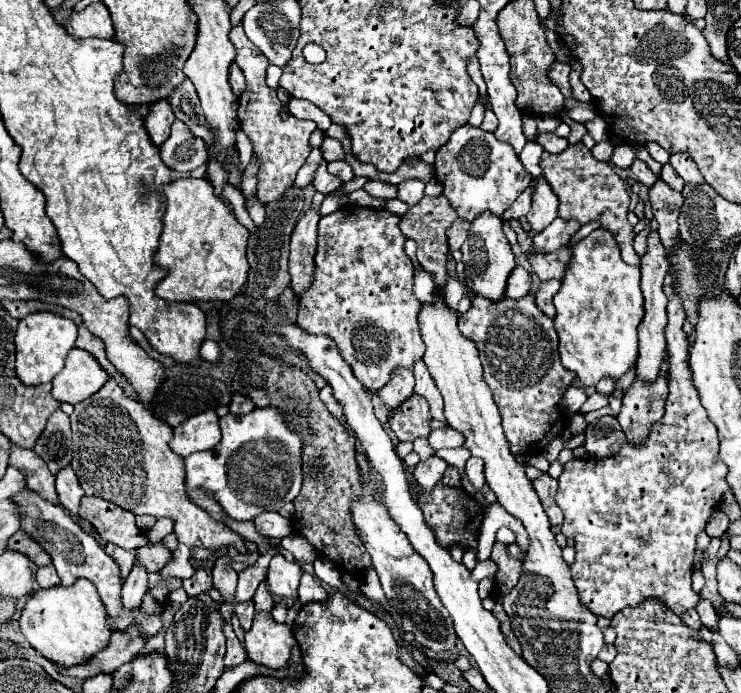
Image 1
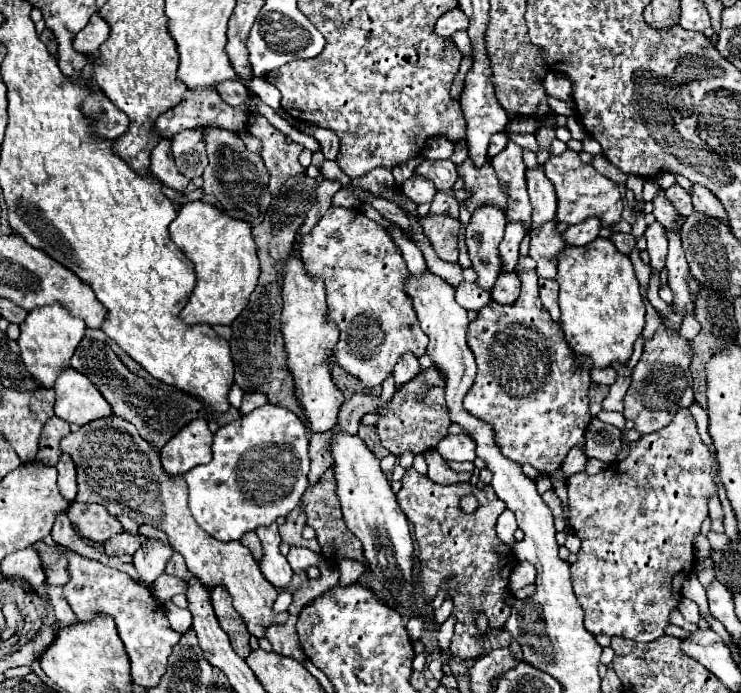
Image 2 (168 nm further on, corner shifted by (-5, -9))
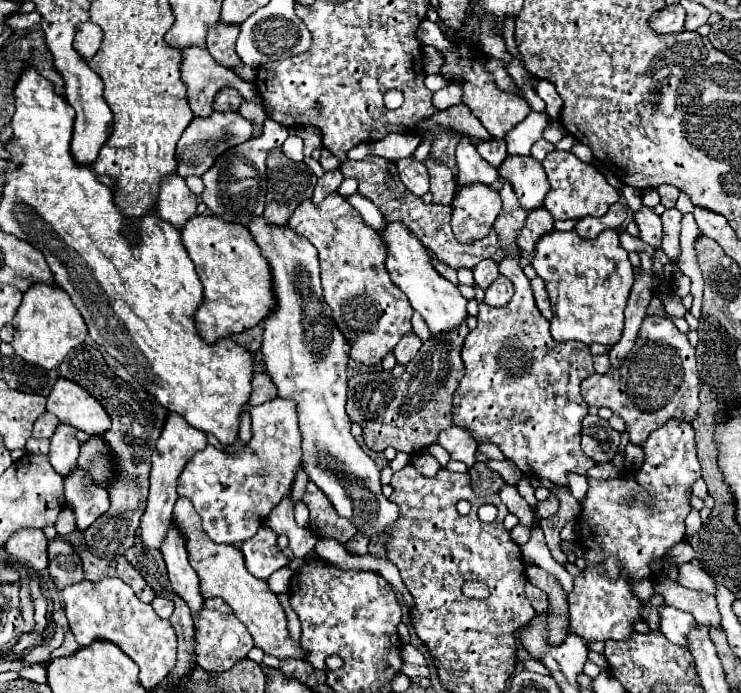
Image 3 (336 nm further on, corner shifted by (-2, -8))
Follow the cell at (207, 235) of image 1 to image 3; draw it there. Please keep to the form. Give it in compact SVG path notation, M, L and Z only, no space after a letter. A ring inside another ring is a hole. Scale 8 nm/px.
M197 215L185 229L181 229L181 239L205 287L205 303L197 311L195 319L199 335L209 345L231 337L233 333L253 329L269 317L275 307L273 275L247 227L213 215Z

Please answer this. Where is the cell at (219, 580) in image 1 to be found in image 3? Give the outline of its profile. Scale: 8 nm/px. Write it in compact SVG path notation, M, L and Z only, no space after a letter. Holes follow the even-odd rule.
M219 597L205 599L199 613L193 613L193 627L195 627L195 663L201 665L207 671L227 671L231 669L239 659L245 659L247 653L253 649L253 639L249 637L249 631L237 617L233 617L233 611L225 601Z

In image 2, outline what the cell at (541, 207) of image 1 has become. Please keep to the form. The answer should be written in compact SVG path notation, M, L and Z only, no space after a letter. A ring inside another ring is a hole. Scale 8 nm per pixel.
M538 166L534 170L528 170L526 172L526 182L528 182L530 202L534 206L530 228L536 230L542 224L556 220L556 192L552 190L552 184L544 176L542 166Z

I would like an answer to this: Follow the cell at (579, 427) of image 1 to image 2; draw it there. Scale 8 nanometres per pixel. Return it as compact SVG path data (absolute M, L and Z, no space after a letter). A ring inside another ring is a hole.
M574 446L574 448L568 452L568 456L566 456L564 464L562 464L564 476L566 476L566 478L570 478L572 474L582 472L582 470L584 470L584 464L586 464L586 454L584 454L584 448L582 448L582 446Z

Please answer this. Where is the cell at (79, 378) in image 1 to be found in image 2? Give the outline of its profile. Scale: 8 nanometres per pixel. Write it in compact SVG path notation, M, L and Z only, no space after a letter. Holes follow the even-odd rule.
M70 366L56 380L54 392L56 392L54 412L56 416L70 424L84 426L112 412L110 404L104 400L100 390L88 378L84 378L84 374Z

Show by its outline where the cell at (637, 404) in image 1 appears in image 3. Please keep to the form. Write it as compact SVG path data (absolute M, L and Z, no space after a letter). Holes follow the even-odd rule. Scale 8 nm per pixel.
M647 315L643 319L643 325L639 329L637 339L635 339L633 351L627 353L623 365L621 367L611 367L603 375L593 373L591 377L587 377L581 383L581 391L583 391L581 395L587 401L587 405L609 407L615 415L619 415L625 421L625 429L629 433L629 441L633 445L643 447L643 443L647 441L649 433L653 433L659 427L663 427L669 419L679 419L679 421L687 421L687 423L693 423L697 419L697 409L699 409L699 399L697 399L699 377L697 377L695 349L687 341L687 335L677 331L677 327L671 323L671 319Z

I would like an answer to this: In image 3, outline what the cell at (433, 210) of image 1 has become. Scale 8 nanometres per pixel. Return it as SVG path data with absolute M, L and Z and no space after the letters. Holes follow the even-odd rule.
M431 155L425 159L425 165L429 169L429 177L431 177L431 193L433 193L433 203L441 203L441 205L451 205L453 201L453 193L455 193L455 177L451 173L451 169L435 159L431 159Z

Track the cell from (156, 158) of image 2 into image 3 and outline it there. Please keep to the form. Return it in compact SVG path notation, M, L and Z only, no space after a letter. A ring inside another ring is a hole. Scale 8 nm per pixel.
M165 177L165 181L161 183L157 215L163 221L169 221L175 229L183 229L185 223L195 215L197 203L197 195L189 193L183 177Z

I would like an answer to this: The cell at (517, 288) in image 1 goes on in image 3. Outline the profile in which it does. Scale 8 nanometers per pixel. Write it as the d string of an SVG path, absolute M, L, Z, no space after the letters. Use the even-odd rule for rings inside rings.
M499 275L485 291L485 303L491 307L503 307L511 301L511 297L513 297L513 285L503 275Z

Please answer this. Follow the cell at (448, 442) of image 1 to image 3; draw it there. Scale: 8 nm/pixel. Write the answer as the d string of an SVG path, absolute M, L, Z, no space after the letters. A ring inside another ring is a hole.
M449 427L439 433L437 443L447 449L449 457L455 461L463 461L467 467L475 463L475 453L477 453L477 441L471 437L467 429L461 427Z

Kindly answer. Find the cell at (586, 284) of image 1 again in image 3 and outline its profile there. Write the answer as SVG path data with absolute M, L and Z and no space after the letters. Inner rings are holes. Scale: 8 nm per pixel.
M553 229L537 241L531 265L535 273L545 281L545 289L549 293L549 301L555 315L551 321L551 335L555 341L573 339L585 345L591 345L591 343L615 345L621 339L623 311L633 285L633 265L627 257L627 251L621 247L617 231L603 231L595 239L583 239L575 229L573 231Z

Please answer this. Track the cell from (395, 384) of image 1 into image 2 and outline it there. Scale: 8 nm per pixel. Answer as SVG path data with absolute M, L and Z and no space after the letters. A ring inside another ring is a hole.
M404 354L404 358L400 358L400 362L394 366L394 384L396 388L402 388L406 382L414 380L420 372L420 366L418 366L418 358L412 356L412 354Z

